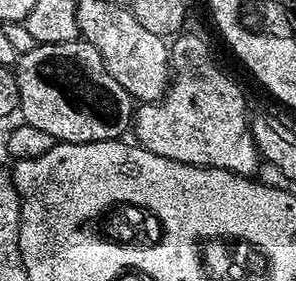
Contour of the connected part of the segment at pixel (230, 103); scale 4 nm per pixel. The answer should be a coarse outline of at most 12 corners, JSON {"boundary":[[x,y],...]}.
{"boundary":[[182,32],[169,88],[136,106],[136,144],[252,178],[240,87]]}

